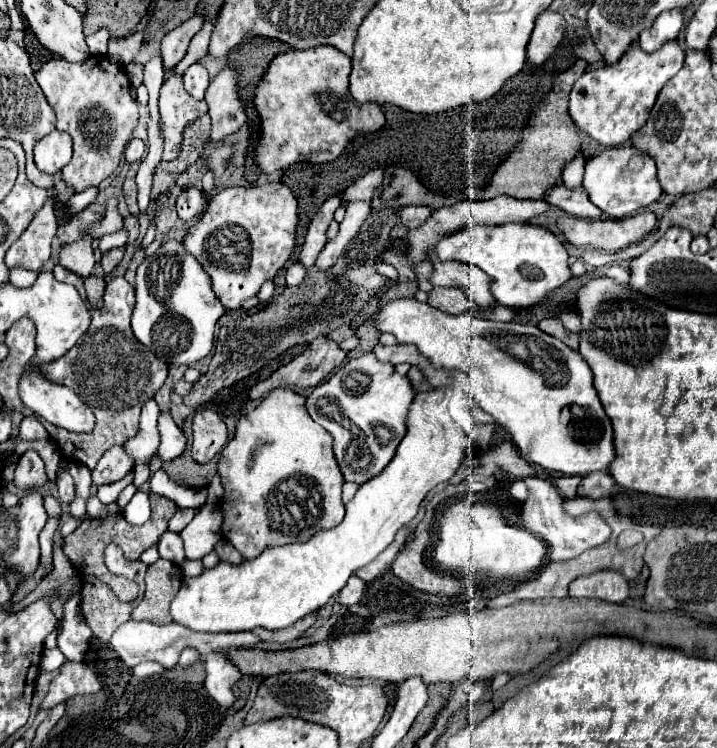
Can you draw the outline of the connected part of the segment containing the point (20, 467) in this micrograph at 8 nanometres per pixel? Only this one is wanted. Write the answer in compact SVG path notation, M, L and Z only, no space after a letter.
M27 451L19 457L17 465L15 465L15 477L13 483L21 489L21 491L33 491L39 489L47 483L47 473L45 473L45 463L39 457L37 451Z

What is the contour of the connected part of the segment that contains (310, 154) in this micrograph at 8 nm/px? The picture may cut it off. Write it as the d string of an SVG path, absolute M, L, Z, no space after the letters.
M313 47L305 51L289 49L273 57L267 71L259 79L253 95L253 103L261 121L261 135L255 147L255 165L261 169L261 173L269 175L297 163L335 161L357 133L375 133L383 127L385 115L377 103L357 103L351 97L349 73L351 57L347 57L335 47Z

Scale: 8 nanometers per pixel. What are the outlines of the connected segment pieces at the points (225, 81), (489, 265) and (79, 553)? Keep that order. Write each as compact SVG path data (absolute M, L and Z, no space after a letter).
M223 69L209 85L205 101L211 117L211 141L219 143L229 135L237 133L247 121L243 103L235 93L235 77Z
M505 223L497 227L467 227L455 235L443 237L437 245L441 261L465 261L483 269L493 281L491 291L497 291L497 303L513 309L525 309L539 303L547 293L571 279L569 255L563 243L545 227L531 223Z
M151 493L151 519L143 525L131 525L125 521L125 517L121 513L113 515L113 517L105 517L105 519L87 519L77 531L73 531L71 535L65 537L65 555L71 559L71 563L75 565L75 569L81 573L81 575L95 575L97 579L101 579L105 585L111 587L111 591L119 597L119 601L133 601L137 597L137 583L135 581L129 581L125 577L117 577L117 575L111 575L103 563L103 551L105 547L113 541L117 545L121 545L125 557L133 557L133 559L139 559L141 553L145 549L149 549L151 545L155 545L159 541L159 537L167 531L167 523L169 519L175 515L177 511L177 505L167 499L167 497L161 497L161 495L155 495Z

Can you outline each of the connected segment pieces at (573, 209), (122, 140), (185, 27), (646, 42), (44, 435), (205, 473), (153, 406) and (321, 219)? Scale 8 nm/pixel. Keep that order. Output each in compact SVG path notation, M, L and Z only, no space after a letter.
M557 185L555 189L551 189L551 193L547 193L545 197L547 203L563 209L569 215L577 215L577 217L601 217L601 209L597 205L593 205L585 193L583 187L577 189L567 189L563 185Z
M91 57L83 63L51 59L35 77L57 113L55 129L69 133L73 139L73 159L63 167L63 181L77 193L97 187L117 169L123 149L139 123L139 105L131 97L125 69L107 61L107 57Z
M193 15L189 21L181 23L179 27L171 29L163 39L161 39L161 57L163 57L163 69L173 69L187 53L189 41L193 35L203 27L203 17Z
M679 9L661 13L655 19L655 25L651 29L643 31L643 37L639 37L639 45L647 53L655 53L661 45L667 41L673 41L679 37L679 31L683 27L683 15Z
M25 417L21 423L19 437L21 439L49 439L49 433L45 431L45 427L39 423L37 417Z
M187 447L187 451L173 459L173 461L167 461L163 463L163 469L167 471L167 475L179 483L179 485L187 485L191 489L203 489L209 485L209 481L217 475L217 461L219 461L219 455L213 457L213 461L201 465L197 463L193 457L191 457L190 448Z
M149 399L143 405L141 429L139 429L137 437L133 437L131 441L125 443L127 453L131 453L135 461L151 461L151 457L155 455L159 441L161 441L159 431L157 431L159 413L161 413L161 409L159 409L159 403L155 399Z
M333 195L315 213L315 217L313 217L313 221L309 225L309 231L307 231L303 249L301 249L301 257L299 257L305 267L313 267L315 261L317 261L317 255L325 247L325 243L327 243L327 227L333 221L333 213L337 211L339 205L341 205L339 197Z

